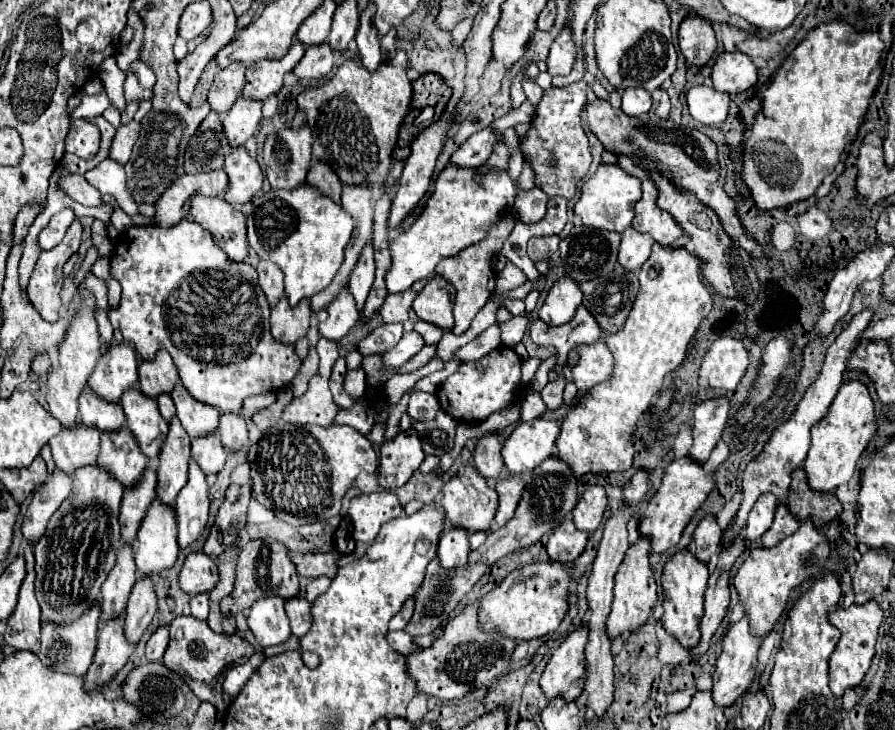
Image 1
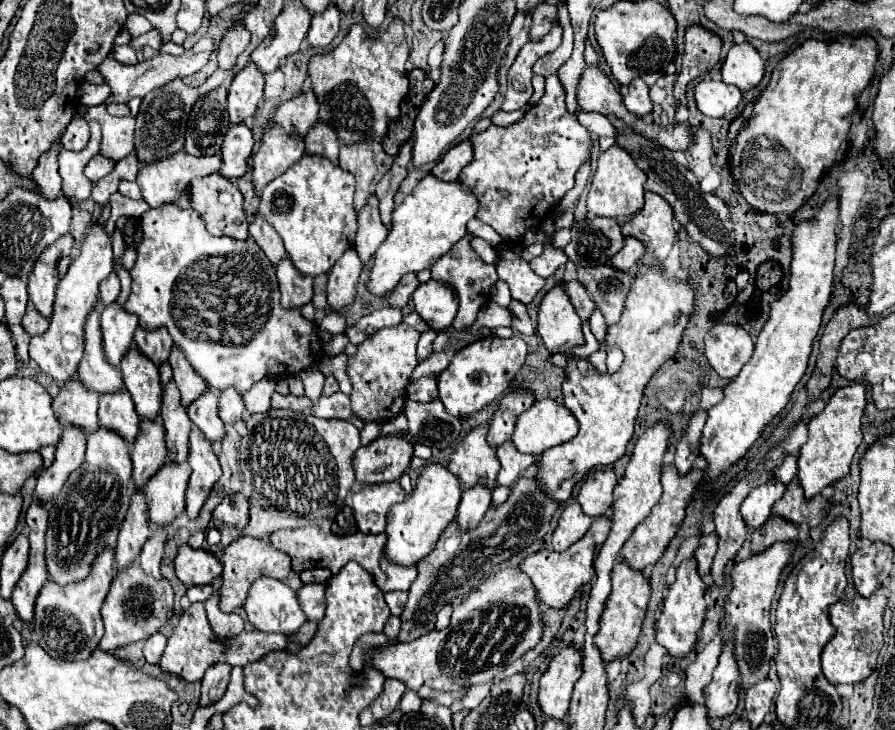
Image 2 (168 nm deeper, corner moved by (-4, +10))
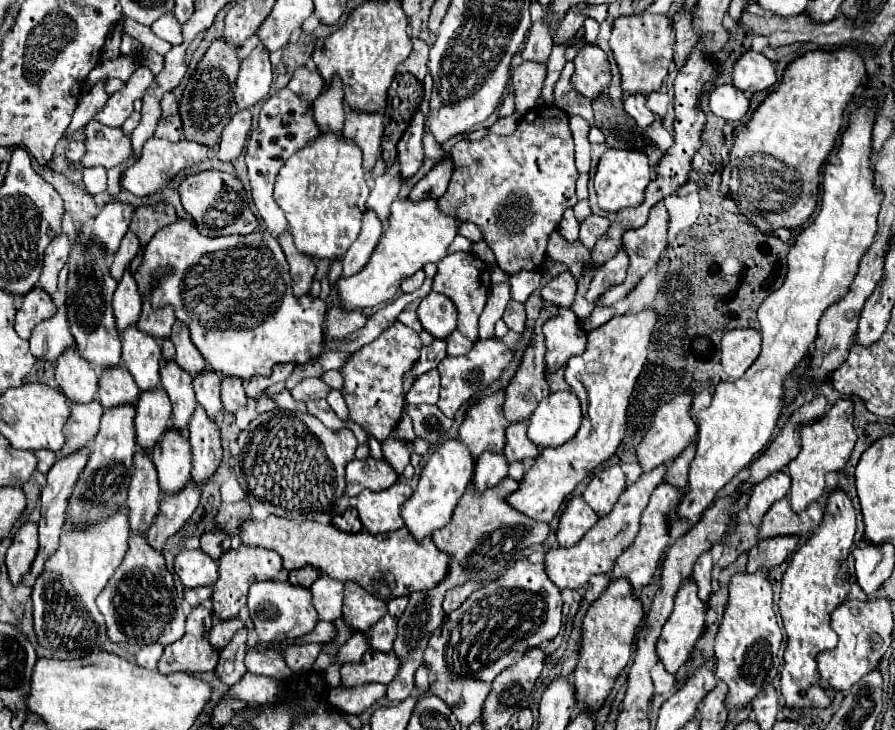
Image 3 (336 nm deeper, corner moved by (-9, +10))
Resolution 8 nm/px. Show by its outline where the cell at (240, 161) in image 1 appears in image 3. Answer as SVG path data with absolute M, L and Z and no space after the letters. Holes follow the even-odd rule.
M239 110L231 118L231 122L225 126L225 130L221 132L221 142L219 142L217 156L221 160L235 160L243 152L249 130L251 130L251 112L249 110Z

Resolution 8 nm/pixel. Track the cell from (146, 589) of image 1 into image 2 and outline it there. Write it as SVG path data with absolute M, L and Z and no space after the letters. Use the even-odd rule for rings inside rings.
M158 528L154 530L154 534L148 538L148 542L144 544L142 548L142 554L138 558L138 564L140 568L154 576L156 580L164 578L162 572L160 572L160 560L162 560L162 554L164 554L164 538L166 538L166 528Z

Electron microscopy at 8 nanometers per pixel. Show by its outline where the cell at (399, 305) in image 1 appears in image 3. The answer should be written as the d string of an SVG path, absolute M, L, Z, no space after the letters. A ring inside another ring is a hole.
M419 270L417 274L409 276L409 278L401 284L401 290L403 290L403 292L413 292L413 290L417 290L417 288L423 284L423 280L425 280L425 272Z

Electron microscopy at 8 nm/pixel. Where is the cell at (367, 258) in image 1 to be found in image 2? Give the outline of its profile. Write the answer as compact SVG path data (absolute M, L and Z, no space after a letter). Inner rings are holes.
M370 196L368 204L358 214L358 232L354 242L354 248L364 266L374 258L378 246L386 240L386 236L388 236L388 230L380 220L378 200L376 196Z

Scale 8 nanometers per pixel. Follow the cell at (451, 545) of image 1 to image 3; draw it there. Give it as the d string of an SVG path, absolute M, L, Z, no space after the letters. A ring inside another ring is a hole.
M483 452L477 462L475 462L475 476L473 484L477 486L479 492L495 486L507 476L509 462L505 462L503 454L493 454L493 452Z

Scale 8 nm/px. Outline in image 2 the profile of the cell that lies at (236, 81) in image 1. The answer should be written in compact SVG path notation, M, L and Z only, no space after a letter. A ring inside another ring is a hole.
M232 26L232 30L224 36L218 48L218 64L222 70L232 70L236 66L238 56L250 44L250 32L244 26Z

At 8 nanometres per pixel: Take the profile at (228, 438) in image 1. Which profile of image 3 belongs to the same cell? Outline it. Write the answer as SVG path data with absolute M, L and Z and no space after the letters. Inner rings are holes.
M223 376L221 382L221 402L227 412L235 412L247 404L247 396L243 390L243 380L241 378L227 378Z

